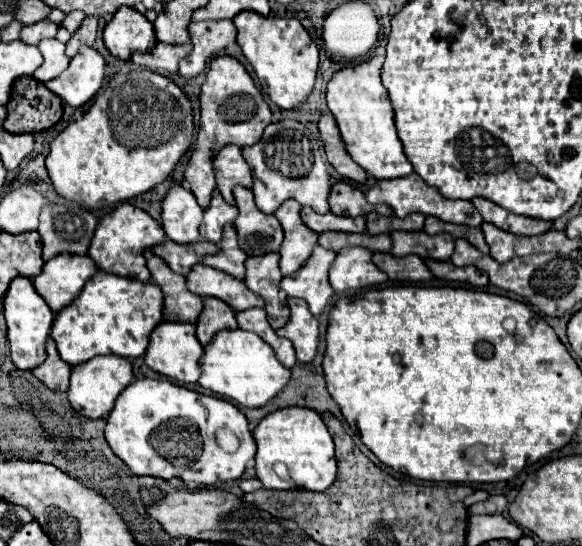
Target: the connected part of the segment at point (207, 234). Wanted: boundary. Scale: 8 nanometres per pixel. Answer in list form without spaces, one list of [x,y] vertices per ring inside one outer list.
[[[215,190],[213,198],[211,198],[211,206],[205,210],[205,218],[201,224],[201,238],[207,242],[219,244],[219,240],[223,236],[223,226],[227,222],[235,222],[237,214],[239,214],[237,208],[227,204],[223,200],[223,196],[219,196],[219,190]]]

